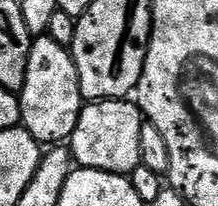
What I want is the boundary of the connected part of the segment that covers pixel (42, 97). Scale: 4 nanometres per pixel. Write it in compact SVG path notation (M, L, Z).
M49 36L34 39L28 52L28 76L24 76L22 126L39 144L62 144L72 136L84 99L80 92L80 76L69 49Z

